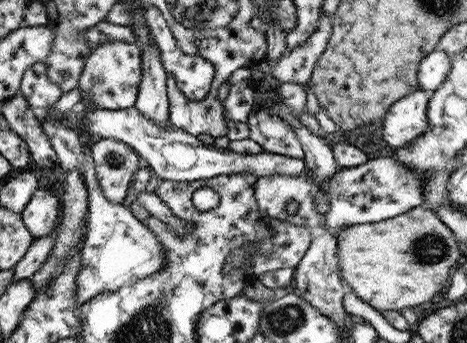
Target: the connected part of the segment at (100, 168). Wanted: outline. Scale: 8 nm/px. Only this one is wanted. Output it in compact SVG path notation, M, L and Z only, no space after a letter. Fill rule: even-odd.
M97 138L91 152L99 188L113 205L124 206L127 188L144 161L131 146L109 138Z

